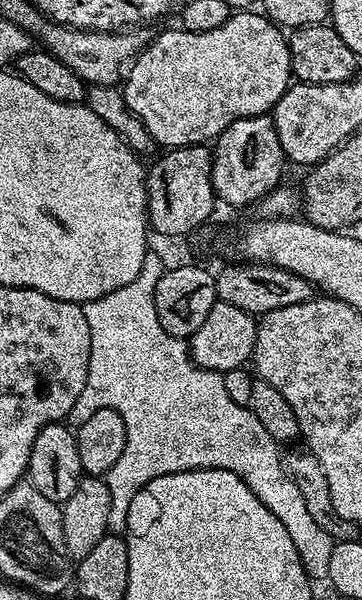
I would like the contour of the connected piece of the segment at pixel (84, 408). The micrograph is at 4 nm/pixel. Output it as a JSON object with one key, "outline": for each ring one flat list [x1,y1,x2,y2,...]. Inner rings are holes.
{"outline":[[149,250,134,282,126,282,126,286,83,305,86,322,92,320,90,362,86,386,82,386,78,402,74,402,76,416,88,417,88,412,94,414,92,408,102,410,100,404,112,404,110,410,118,413,126,426,126,446,122,450,122,458,114,462,106,477,110,490,108,532,120,534,127,529,128,511,130,502,134,502,134,494,138,494,142,486,154,478,194,469,226,469,242,477,252,487,254,494,278,518,278,522,286,526,286,534,290,534,294,546,300,551,301,560,309,561,309,556,327,558,332,553,333,538,318,522,314,522,298,486,294,486,294,482,284,471,278,452,276,456,276,441,270,438,270,434,266,434,265,426,258,421,251,408,231,401,223,373,200,368,192,361,189,345,181,337,171,336,166,334,166,330,162,330,162,322,158,322,158,310,154,306,154,293,165,270,166,264,160,261,156,250]]}

